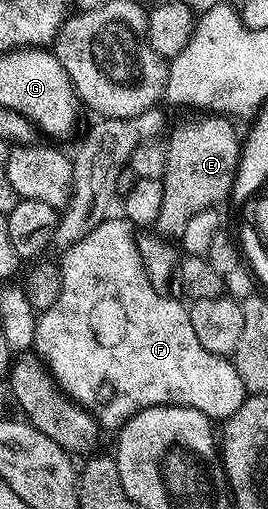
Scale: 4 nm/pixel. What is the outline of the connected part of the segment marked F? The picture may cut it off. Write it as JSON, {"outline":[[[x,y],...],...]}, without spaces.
{"outline":[[[106,218],[97,228],[89,228],[88,233],[69,245],[69,252],[60,264],[60,280],[62,290],[58,294],[58,302],[50,306],[46,311],[39,313],[36,321],[36,336],[34,343],[35,355],[47,364],[49,371],[57,378],[57,383],[76,401],[77,404],[88,409],[101,425],[113,424],[119,426],[128,420],[134,414],[138,414],[147,408],[157,408],[163,404],[175,404],[177,408],[193,408],[202,414],[206,414],[213,421],[223,422],[229,416],[233,416],[246,399],[246,389],[242,378],[238,374],[235,363],[227,356],[210,354],[202,342],[198,342],[198,334],[194,334],[194,326],[190,326],[188,317],[188,308],[180,305],[179,299],[171,300],[161,289],[156,288],[146,274],[146,270],[140,261],[140,255],[136,249],[136,236],[134,235],[134,226],[129,220],[123,218]]]}

